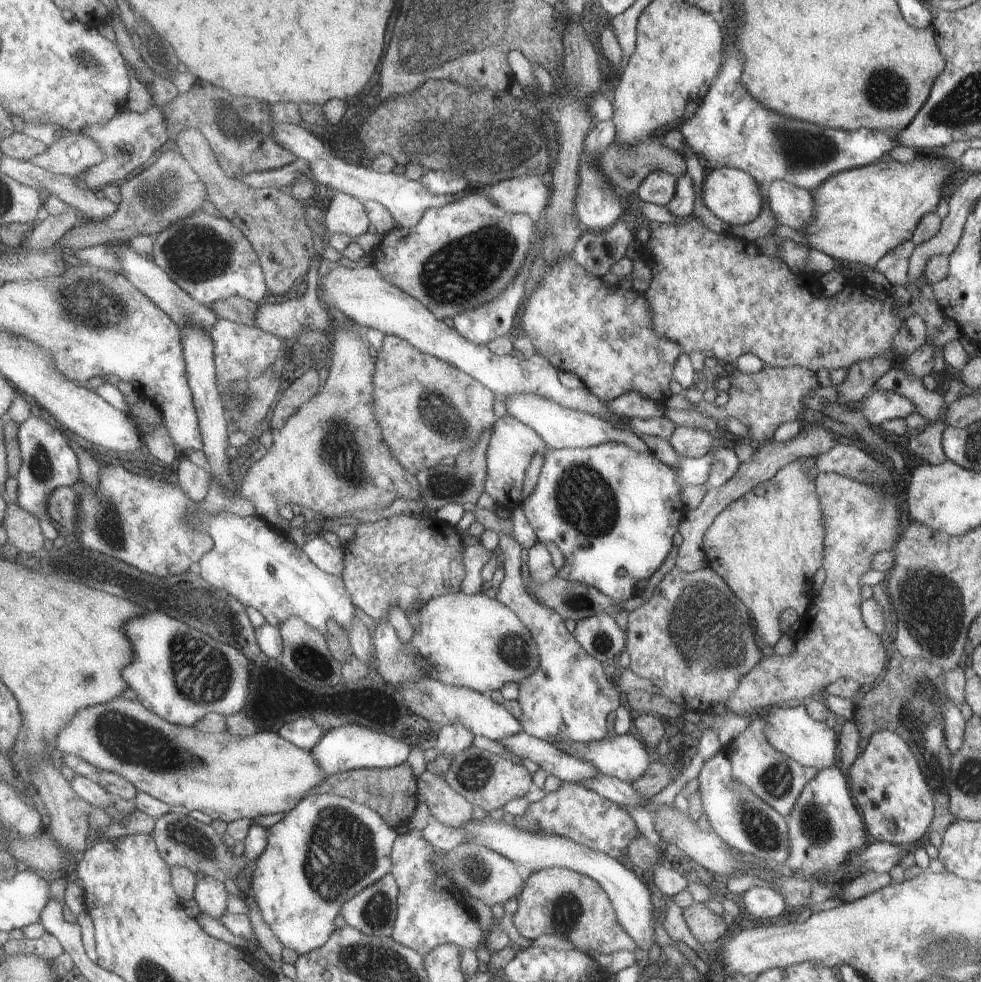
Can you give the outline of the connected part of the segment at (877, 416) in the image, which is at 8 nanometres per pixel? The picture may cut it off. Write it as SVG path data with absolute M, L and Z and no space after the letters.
M871 392L867 394L867 398L861 400L859 410L855 410L857 414L865 416L865 420L871 426L881 426L885 420L895 420L901 418L905 420L911 412L915 412L913 404L893 392Z

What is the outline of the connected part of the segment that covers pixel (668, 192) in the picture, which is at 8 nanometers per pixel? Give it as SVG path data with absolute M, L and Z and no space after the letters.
M653 172L651 176L645 178L639 190L639 198L643 202L655 204L655 206L669 206L669 202L677 194L677 176L667 174L667 172Z

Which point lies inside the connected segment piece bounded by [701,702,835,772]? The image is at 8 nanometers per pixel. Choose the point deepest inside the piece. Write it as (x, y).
(789, 729)

